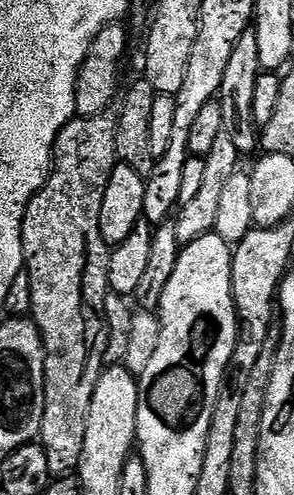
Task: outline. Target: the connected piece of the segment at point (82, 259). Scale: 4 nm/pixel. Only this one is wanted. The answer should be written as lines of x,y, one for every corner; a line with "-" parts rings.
110,107
97,116
81,116
74,118
56,136
56,150
52,158
52,175
44,184
44,188
32,199
30,206
24,215
22,226
22,246
24,247
24,266
30,278
30,294
32,295
31,319
40,327
40,333
44,339
44,413
42,414
42,426
38,437
39,443
46,450
46,462
50,462
50,470
53,477
71,476
79,469
82,458
82,446
86,438
86,418
90,414
90,402
94,398
94,386
98,386
100,373
104,371
104,351
108,341
108,329
104,323
104,303
110,295
108,287
108,254
110,245
102,238
100,229
100,207
102,198
106,194
106,186
110,182
110,174
116,169
116,123
120,117
115,107

